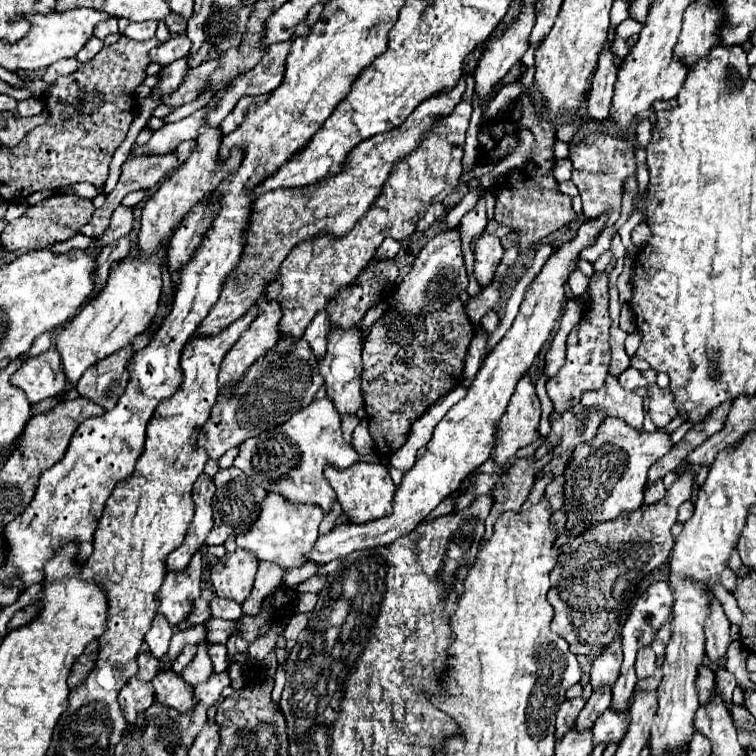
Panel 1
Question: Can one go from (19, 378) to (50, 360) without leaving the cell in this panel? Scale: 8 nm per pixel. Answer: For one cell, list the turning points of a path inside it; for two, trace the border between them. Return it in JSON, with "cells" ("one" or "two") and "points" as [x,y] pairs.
{"cells":"one","points":[[34,364]]}

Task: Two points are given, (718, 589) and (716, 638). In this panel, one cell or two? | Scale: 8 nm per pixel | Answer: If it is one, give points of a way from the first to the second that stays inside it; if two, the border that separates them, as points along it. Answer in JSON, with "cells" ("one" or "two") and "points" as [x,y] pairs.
{"cells":"two","points":[[714,598],[718,599],[718,601],[722,604],[724,613],[726,614],[728,620],[730,621],[730,625]]}

